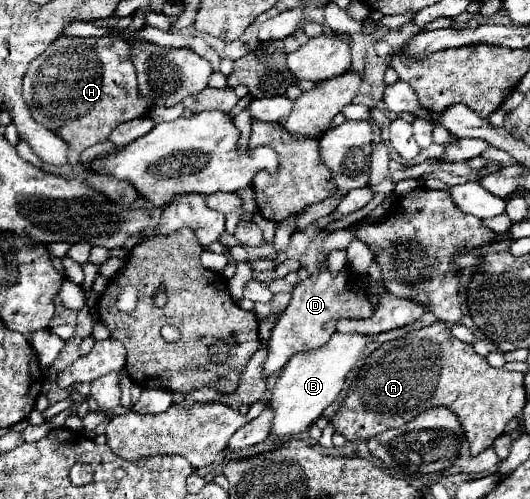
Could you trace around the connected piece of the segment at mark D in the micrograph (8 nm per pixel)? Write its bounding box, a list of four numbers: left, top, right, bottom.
[261,268,373,378]

